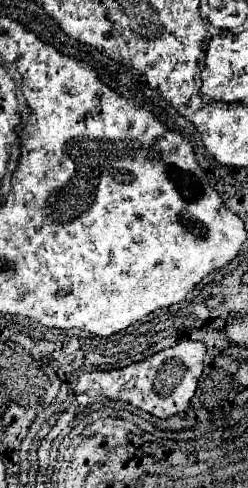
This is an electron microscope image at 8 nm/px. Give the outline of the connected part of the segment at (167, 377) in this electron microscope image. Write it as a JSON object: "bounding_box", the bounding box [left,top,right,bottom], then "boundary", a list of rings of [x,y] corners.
{"bounding_box":[61,340,206,418],"boundary":[[[182,340],[172,348],[164,348],[148,358],[142,358],[138,362],[132,362],[124,368],[114,370],[92,370],[78,376],[78,382],[73,389],[74,401],[61,414],[68,414],[66,418],[74,418],[90,404],[112,398],[128,402],[148,414],[154,414],[158,418],[168,418],[178,412],[184,412],[190,404],[190,398],[196,392],[198,378],[202,374],[202,362],[206,356],[206,344],[194,342],[194,340]]]}

